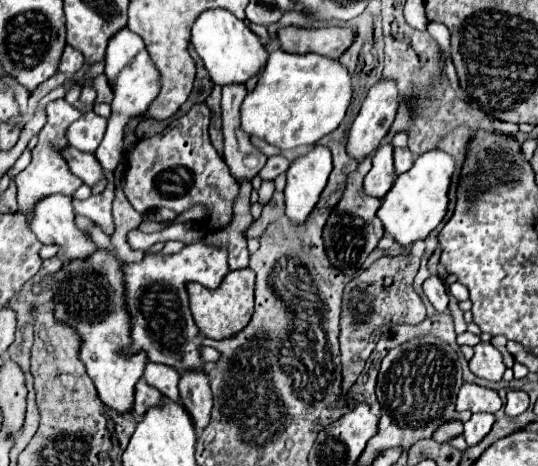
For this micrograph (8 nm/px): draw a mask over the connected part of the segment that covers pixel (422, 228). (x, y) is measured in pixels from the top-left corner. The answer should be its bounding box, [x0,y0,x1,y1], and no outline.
[378,150,454,246]

